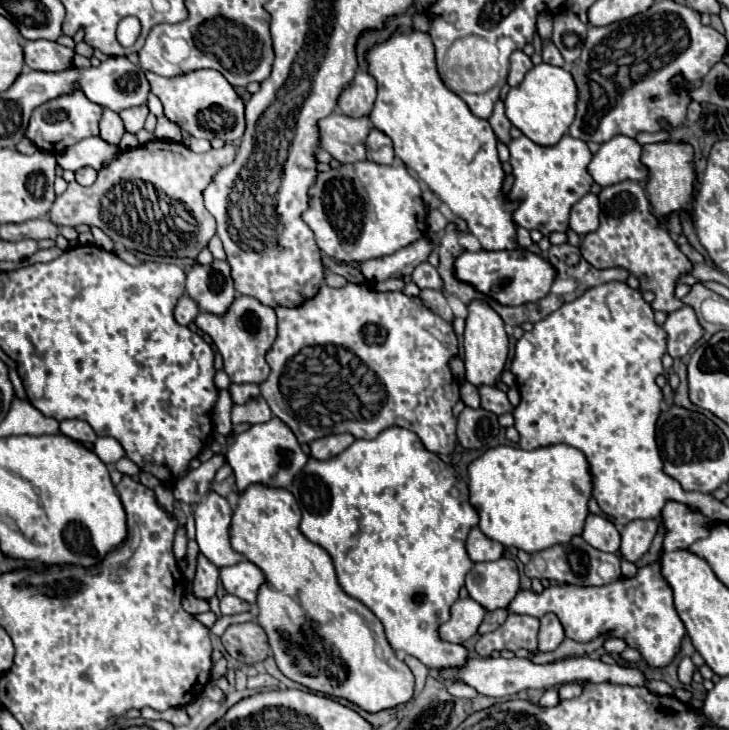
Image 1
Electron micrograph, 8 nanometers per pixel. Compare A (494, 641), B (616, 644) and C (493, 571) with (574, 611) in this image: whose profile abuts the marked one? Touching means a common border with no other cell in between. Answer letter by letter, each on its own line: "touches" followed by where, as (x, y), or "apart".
A: touches (525, 614)
B: touches (619, 637)
C: touches (513, 597)

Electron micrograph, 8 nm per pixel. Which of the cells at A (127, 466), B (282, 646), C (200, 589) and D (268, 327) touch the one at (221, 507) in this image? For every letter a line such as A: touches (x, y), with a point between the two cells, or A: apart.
A: apart
B: touches (229, 537)
C: touches (210, 560)
D: apart

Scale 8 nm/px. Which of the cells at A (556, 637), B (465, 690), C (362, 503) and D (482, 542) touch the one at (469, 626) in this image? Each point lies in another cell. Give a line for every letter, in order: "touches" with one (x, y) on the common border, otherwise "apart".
A: apart
B: apart
C: touches (443, 623)
D: apart

